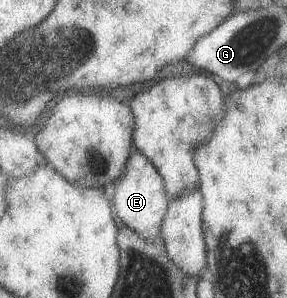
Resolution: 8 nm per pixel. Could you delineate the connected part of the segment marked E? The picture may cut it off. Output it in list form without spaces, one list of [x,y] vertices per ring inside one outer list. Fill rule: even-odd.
[[[135,143],[127,169],[123,177],[111,187],[111,191],[114,210],[121,224],[130,226],[151,242],[163,241],[163,222],[171,202],[170,195],[165,190],[165,179],[158,168]]]

